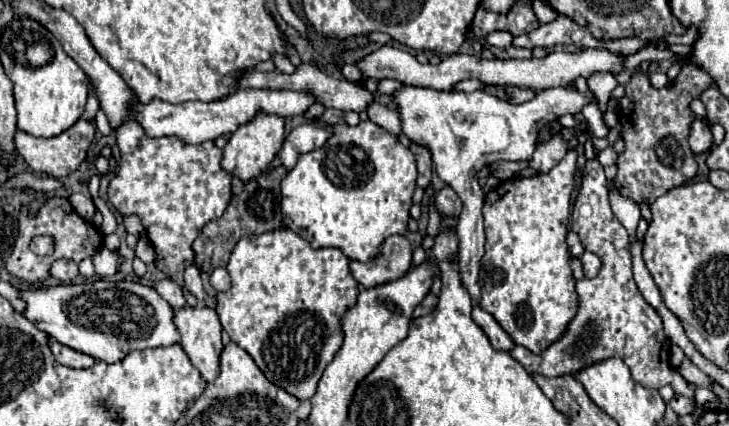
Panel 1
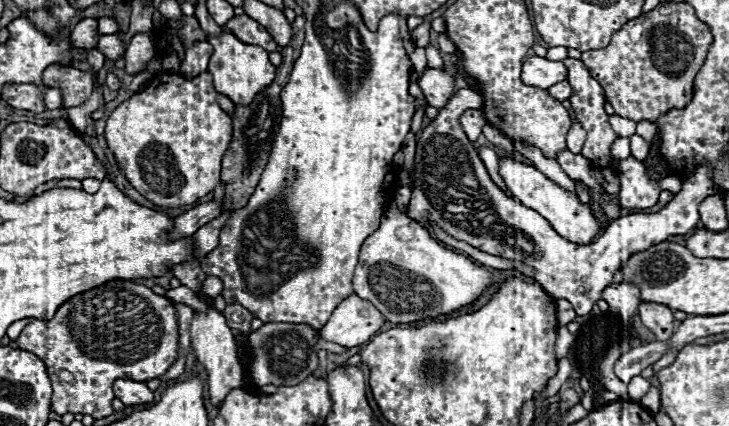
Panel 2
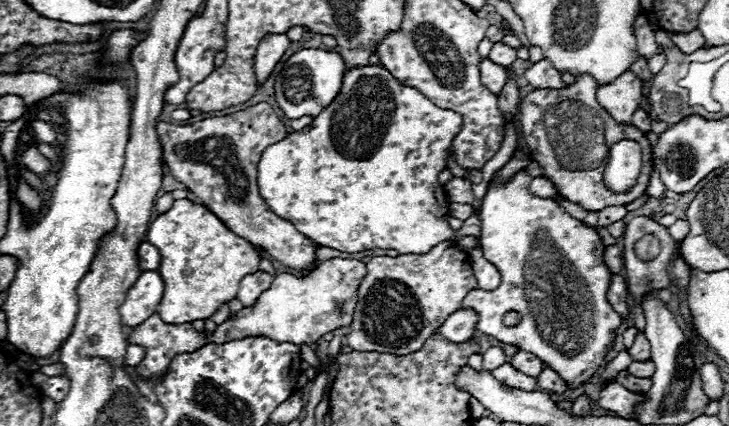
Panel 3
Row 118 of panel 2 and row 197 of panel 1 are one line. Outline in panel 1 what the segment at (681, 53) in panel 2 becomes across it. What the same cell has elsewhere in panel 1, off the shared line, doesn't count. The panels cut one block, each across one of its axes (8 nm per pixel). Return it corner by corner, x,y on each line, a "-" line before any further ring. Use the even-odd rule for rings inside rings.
684,64
676,80
660,90
650,86
646,74
636,72
632,76
618,110
618,120
624,126
626,142
624,154
618,156
616,188
620,190
620,194
636,202
648,200
648,204
652,204
658,196
676,186
682,186
696,174
698,166
688,146
690,124
696,114
688,108
688,104
698,98
710,84
712,76
694,64

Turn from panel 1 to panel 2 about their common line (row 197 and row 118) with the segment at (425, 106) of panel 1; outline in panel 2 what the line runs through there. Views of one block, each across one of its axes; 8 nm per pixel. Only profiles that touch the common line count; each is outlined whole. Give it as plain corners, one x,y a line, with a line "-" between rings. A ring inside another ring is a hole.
466,110
460,116
460,126
462,126
462,130
470,142
476,142
476,138
482,134
484,124
486,124
486,118
480,110

